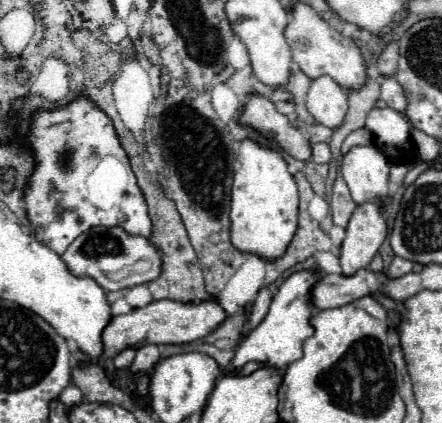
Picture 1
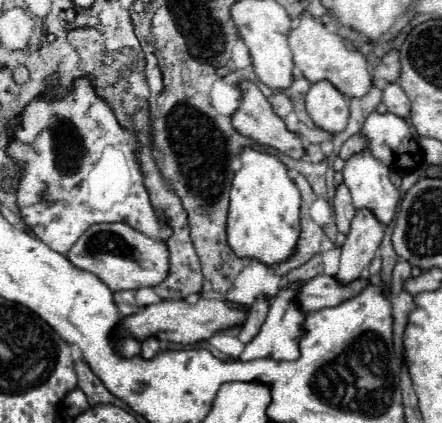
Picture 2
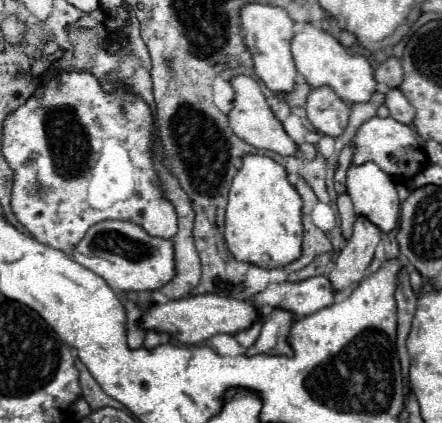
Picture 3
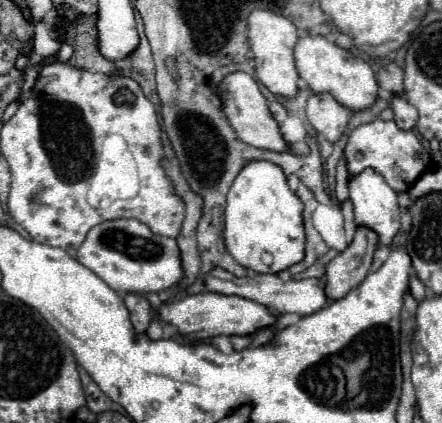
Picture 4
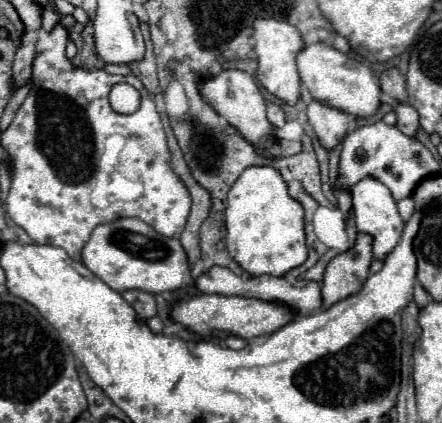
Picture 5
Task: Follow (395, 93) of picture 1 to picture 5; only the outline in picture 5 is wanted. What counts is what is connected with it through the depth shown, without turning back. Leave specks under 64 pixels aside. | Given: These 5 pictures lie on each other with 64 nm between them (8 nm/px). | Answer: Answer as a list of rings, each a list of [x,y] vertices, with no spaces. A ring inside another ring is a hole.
[[[398,104],[396,106],[396,116],[398,116],[398,130],[404,132],[406,136],[416,136],[418,132],[418,112],[410,104]]]

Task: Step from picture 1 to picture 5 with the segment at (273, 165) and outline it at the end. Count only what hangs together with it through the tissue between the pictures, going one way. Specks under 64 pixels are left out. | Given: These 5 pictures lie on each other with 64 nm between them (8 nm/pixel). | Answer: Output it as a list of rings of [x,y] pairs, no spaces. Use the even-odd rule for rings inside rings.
[[[252,166],[236,180],[227,194],[226,248],[250,276],[284,276],[308,258],[304,238],[304,208],[290,198],[286,182],[272,166]]]

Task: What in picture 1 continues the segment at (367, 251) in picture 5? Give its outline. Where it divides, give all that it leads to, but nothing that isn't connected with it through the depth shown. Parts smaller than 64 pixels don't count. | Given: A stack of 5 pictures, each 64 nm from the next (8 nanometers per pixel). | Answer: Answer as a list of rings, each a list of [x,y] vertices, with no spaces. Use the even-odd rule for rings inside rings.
[[[378,202],[362,204],[354,210],[342,242],[340,266],[344,276],[366,268],[386,238],[388,226]]]

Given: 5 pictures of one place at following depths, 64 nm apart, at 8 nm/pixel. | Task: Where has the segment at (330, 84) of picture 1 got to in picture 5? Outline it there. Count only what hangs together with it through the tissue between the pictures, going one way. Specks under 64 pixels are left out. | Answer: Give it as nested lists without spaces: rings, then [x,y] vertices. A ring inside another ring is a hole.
[[[316,100],[308,104],[308,122],[314,128],[314,134],[320,140],[322,148],[326,150],[332,150],[336,144],[340,144],[350,128],[348,114]]]

